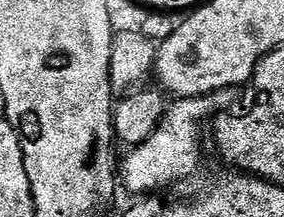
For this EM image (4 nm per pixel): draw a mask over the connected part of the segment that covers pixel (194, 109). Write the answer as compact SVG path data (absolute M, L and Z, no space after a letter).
M222 91L208 97L182 97L166 108L161 125L142 145L132 146L119 161L119 181L133 195L149 195L153 189L165 189L184 177L189 177L201 165L201 125L222 112L221 105L229 101L230 94Z

